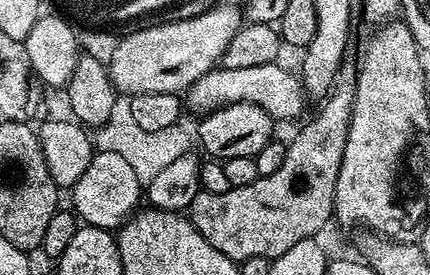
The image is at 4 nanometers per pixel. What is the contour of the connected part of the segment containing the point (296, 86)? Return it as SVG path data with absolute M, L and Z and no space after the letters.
M273 63L271 65L263 65L262 67L238 67L237 69L226 69L217 67L211 69L206 75L202 75L202 79L198 79L186 90L186 105L188 105L193 114L203 115L212 112L214 109L221 109L223 105L233 105L234 103L250 103L262 107L262 111L266 111L272 117L273 122L292 121L304 109L304 101L306 102L306 94L299 76L294 75L288 69L283 69L283 64Z

